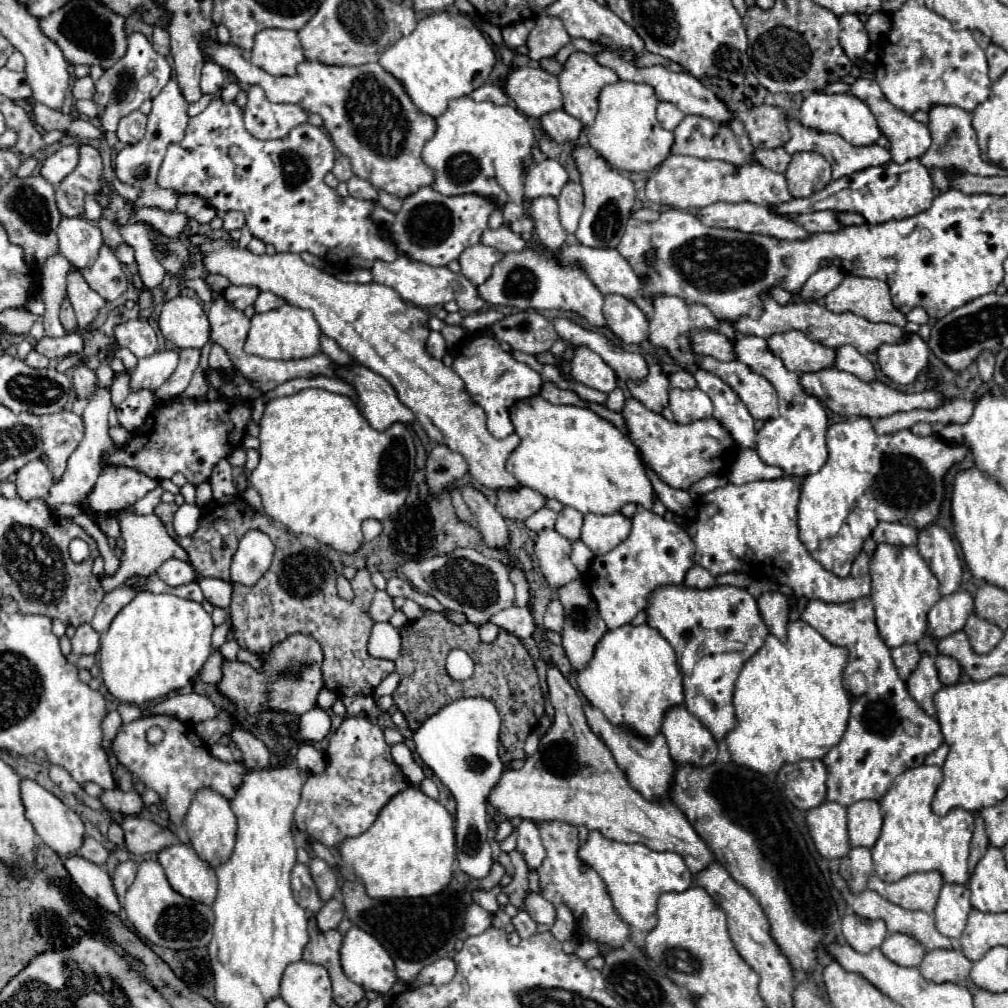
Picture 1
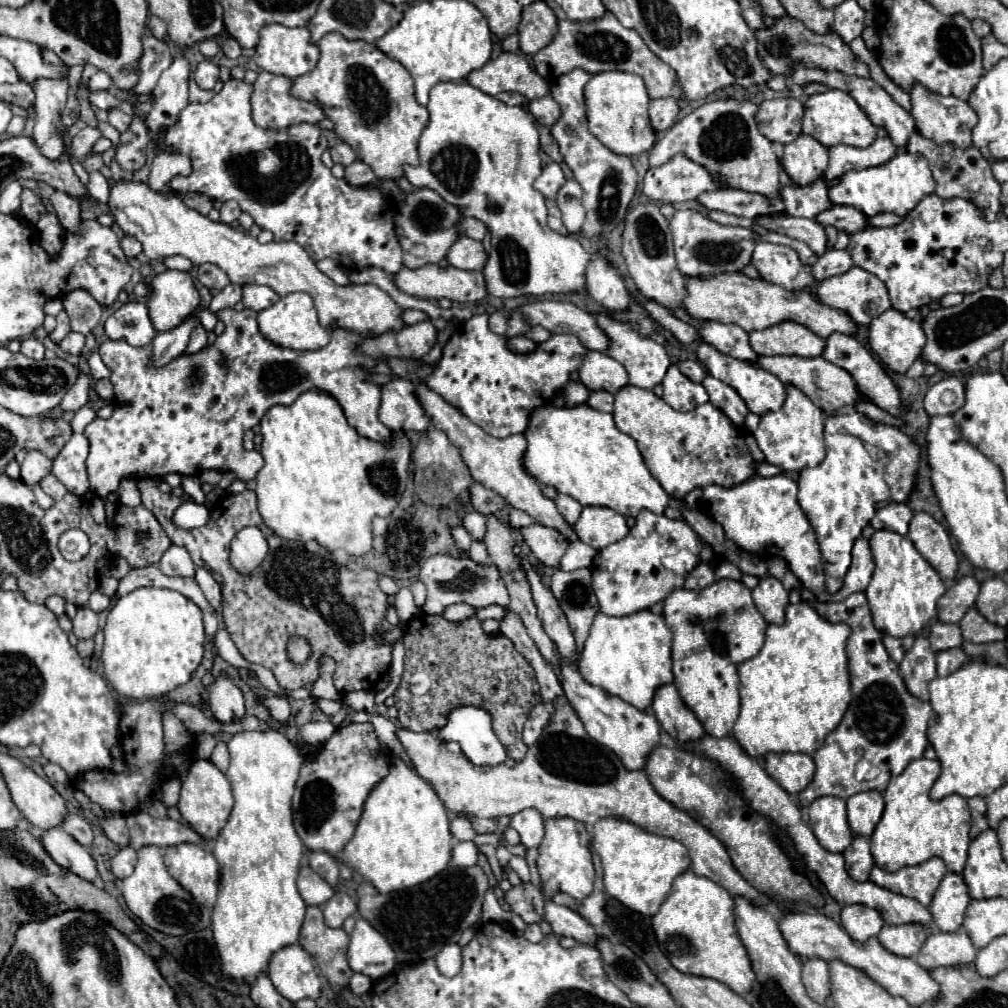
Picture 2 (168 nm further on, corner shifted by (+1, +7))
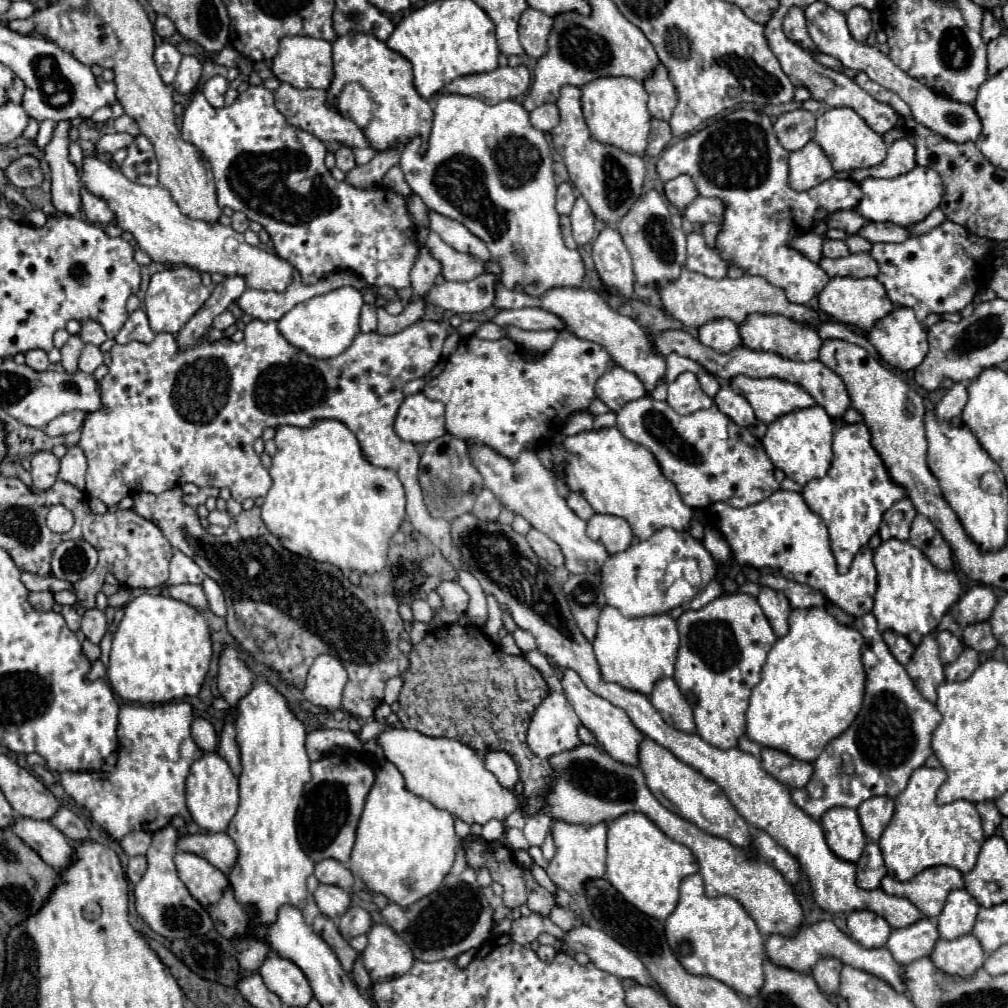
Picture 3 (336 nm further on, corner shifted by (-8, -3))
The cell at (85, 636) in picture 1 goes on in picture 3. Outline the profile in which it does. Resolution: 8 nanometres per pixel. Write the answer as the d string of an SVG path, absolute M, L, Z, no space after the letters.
M87 609L81 621L81 631L85 633L85 637L93 643L99 643L107 631L107 621L103 611L99 609Z

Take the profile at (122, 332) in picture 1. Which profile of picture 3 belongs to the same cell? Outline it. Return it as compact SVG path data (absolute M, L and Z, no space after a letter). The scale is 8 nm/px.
M137 309L129 315L127 323L123 325L123 329L119 331L119 335L115 337L117 343L129 343L129 341L141 341L141 343L151 343L155 337L155 333L149 327L147 315L145 311Z

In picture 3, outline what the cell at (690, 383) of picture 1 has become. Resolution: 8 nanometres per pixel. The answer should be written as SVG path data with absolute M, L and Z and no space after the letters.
M699 373L697 375L699 377L699 383L701 383L701 387L703 387L703 391L713 399L715 397L715 393L719 391L719 381L717 381L717 377L715 375L711 375L711 373Z

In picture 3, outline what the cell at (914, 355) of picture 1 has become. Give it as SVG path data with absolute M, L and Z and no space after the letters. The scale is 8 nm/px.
M897 307L883 319L875 321L875 325L869 331L865 331L865 337L877 349L877 353L885 363L903 371L915 369L927 355L927 333L921 327L921 323L915 319L915 313L909 307Z

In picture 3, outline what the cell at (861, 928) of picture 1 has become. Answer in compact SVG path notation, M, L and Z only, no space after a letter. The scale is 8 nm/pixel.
M853 911L847 917L849 935L863 947L883 947L891 935L889 923L873 911Z

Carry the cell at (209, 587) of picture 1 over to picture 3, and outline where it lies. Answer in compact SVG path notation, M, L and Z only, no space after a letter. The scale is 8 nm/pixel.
M207 577L201 585L203 585L203 589L205 589L205 595L207 595L207 601L209 601L209 609L211 609L215 615L225 617L225 599L223 599L221 587L219 587L211 577Z

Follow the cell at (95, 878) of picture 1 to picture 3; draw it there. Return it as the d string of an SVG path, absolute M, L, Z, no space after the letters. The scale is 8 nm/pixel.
M17 817L11 829L53 869L59 871L71 863L71 843L65 839L65 835L59 835L59 831L55 831L49 821Z

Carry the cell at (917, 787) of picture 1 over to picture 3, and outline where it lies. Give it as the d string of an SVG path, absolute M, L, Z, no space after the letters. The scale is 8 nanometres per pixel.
M919 767L909 777L905 791L901 791L895 797L895 815L879 839L879 849L883 851L883 859L885 859L889 875L897 881L909 881L911 877L915 877L923 869L935 867L935 865L949 865L949 867L959 869L961 873L969 873L977 861L977 855L979 855L981 845L985 841L985 835L981 829L981 817L975 811L975 805L971 801L953 801L949 805L935 803L937 789L941 787L941 783L945 779L947 779L947 773L941 767L935 767L935 769Z

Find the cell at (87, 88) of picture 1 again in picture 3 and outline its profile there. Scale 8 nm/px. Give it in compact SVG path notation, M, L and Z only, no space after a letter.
M139 135L127 151L129 155L121 165L123 175L139 185L157 185L159 167L151 143L143 135Z

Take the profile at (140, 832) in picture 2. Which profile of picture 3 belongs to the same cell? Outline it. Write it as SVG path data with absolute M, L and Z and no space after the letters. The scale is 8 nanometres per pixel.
M227 833L185 835L185 837L179 837L177 847L207 859L213 867L217 867L225 875L231 873L231 869L237 861L237 847Z

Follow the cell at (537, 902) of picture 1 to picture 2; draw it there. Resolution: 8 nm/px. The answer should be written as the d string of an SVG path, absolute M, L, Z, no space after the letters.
M546 899L544 903L544 919L550 923L552 931L556 935L566 935L574 937L582 945L594 945L598 941L598 931L576 911L556 905L552 899Z

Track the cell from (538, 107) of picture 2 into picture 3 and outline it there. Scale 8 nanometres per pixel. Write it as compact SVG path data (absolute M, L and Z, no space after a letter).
M545 103L545 105L535 107L529 113L529 119L531 119L531 125L535 129L539 129L539 131L551 131L559 123L559 109L557 109L555 103Z

